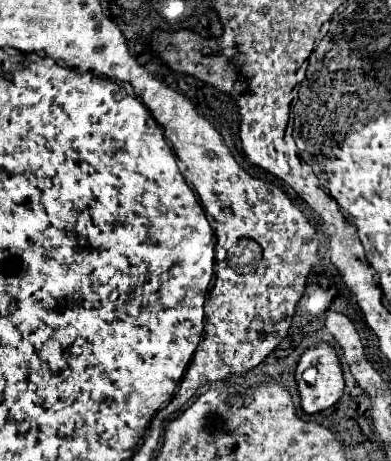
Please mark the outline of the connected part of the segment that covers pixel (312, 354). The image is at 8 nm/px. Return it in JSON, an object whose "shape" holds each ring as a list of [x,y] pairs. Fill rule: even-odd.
{"shape":[[[321,342],[303,352],[303,356],[297,364],[295,378],[299,384],[299,392],[301,392],[301,406],[307,414],[327,410],[343,396],[343,390],[345,390],[341,362],[337,358],[335,348],[327,342]],[[309,366],[315,366],[319,370],[317,382],[313,386],[303,382],[303,378],[301,378],[303,370]]]}

